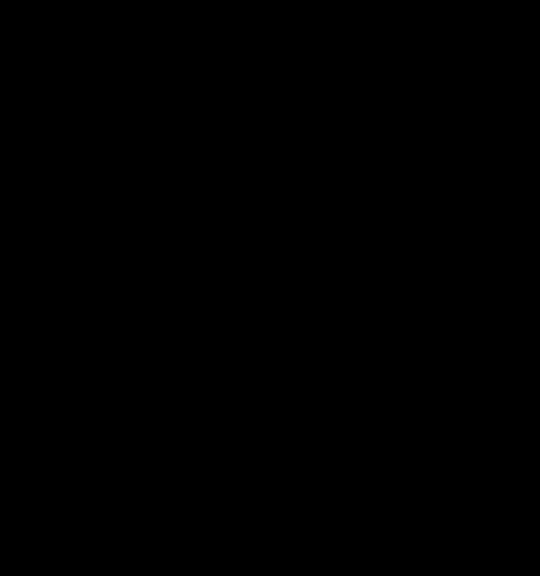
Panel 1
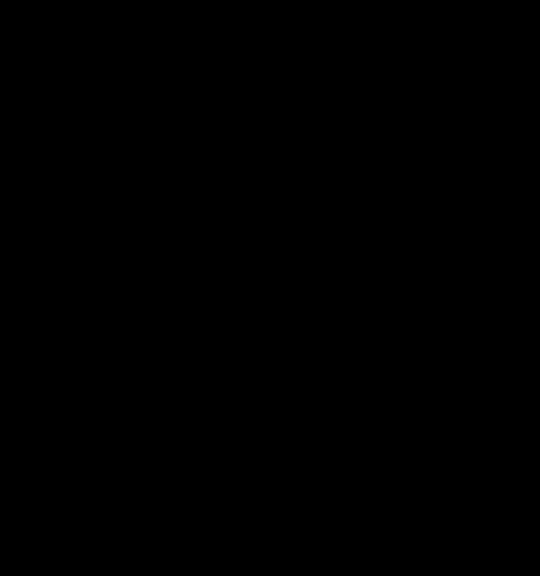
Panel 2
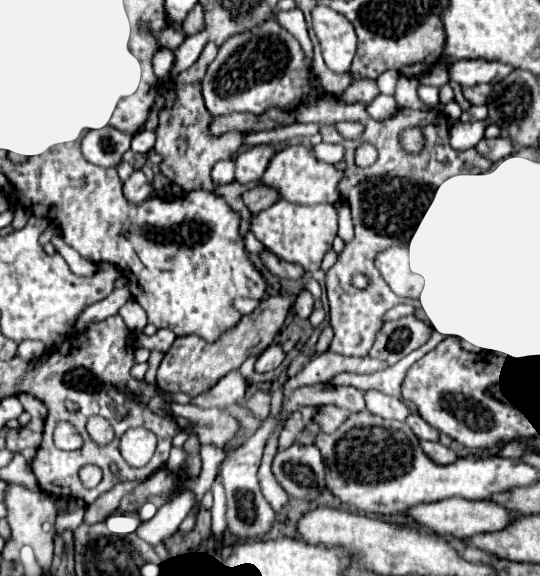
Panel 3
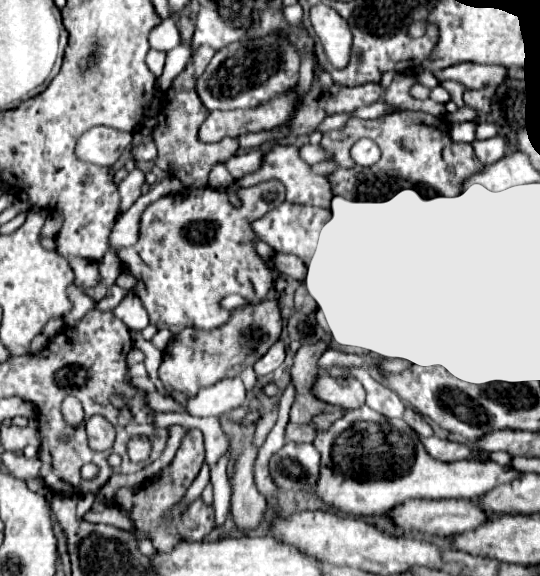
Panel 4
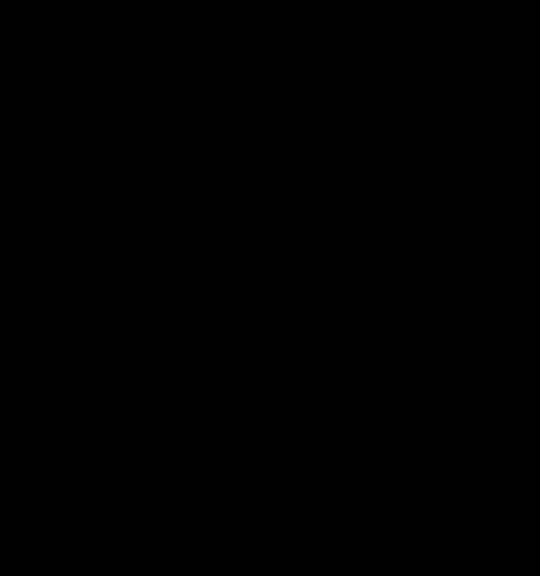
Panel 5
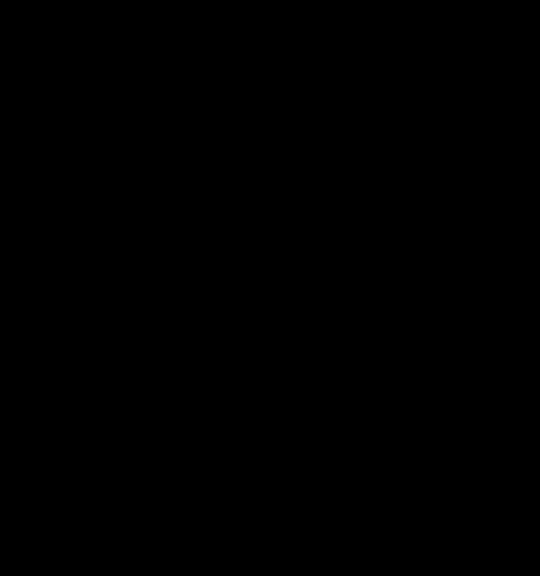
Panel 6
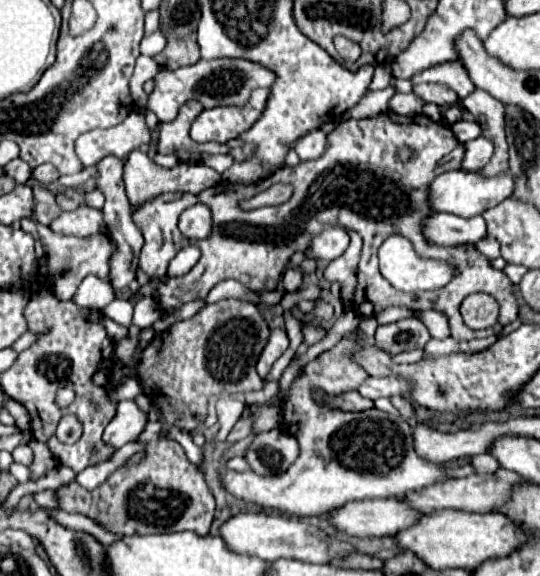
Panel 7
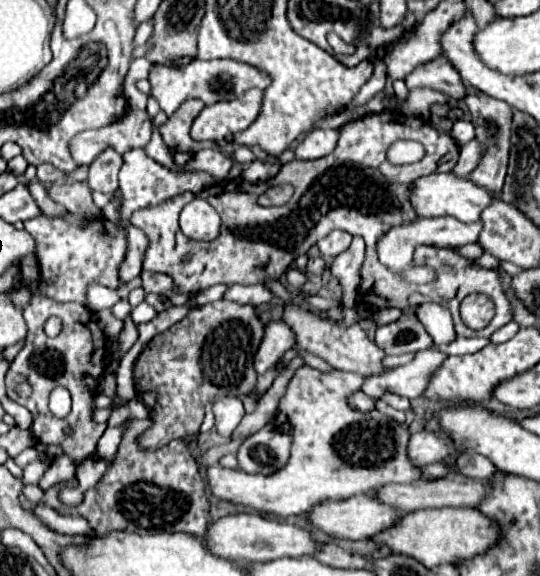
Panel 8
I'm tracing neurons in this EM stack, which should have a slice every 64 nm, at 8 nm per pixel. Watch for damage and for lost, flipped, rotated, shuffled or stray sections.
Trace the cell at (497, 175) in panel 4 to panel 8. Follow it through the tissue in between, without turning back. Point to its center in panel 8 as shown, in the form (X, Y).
(441, 195)

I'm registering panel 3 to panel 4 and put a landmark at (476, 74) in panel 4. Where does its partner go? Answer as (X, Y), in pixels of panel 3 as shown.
(476, 74)

